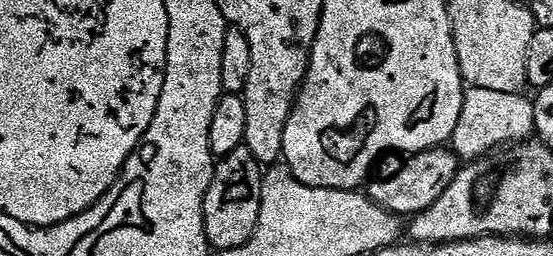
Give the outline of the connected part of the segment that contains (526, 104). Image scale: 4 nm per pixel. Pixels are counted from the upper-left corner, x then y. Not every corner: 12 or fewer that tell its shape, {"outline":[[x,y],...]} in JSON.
{"outline":[[471,87],[450,145],[461,162],[531,138],[533,100]]}

